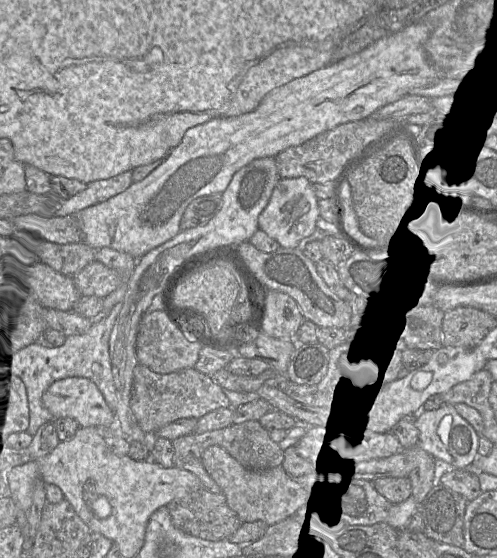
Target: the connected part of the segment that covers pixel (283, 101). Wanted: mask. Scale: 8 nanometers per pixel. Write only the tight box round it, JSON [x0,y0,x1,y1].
[73,20,446,260]

